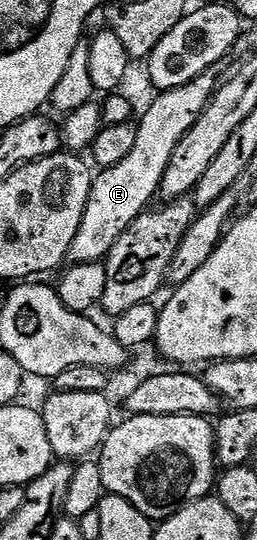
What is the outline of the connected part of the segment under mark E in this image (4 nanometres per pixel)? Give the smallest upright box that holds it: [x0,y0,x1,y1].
[68,69,221,264]

